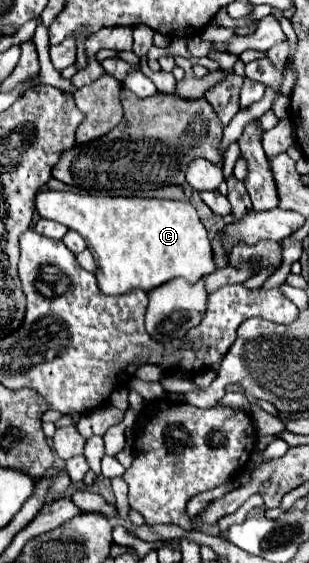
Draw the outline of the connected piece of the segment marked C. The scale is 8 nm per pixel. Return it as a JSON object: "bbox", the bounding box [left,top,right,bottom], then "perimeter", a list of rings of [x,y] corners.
{"bbox":[35,184,216,294],"perimeter":[[[46,184],[35,198],[35,209],[42,218],[56,220],[86,238],[87,248],[96,258],[96,272],[102,272],[95,276],[104,294],[124,294],[134,288],[148,292],[172,278],[186,278],[190,284],[196,284],[216,270],[206,228],[188,200],[108,196],[96,190],[85,191],[81,194],[50,190]]]}

